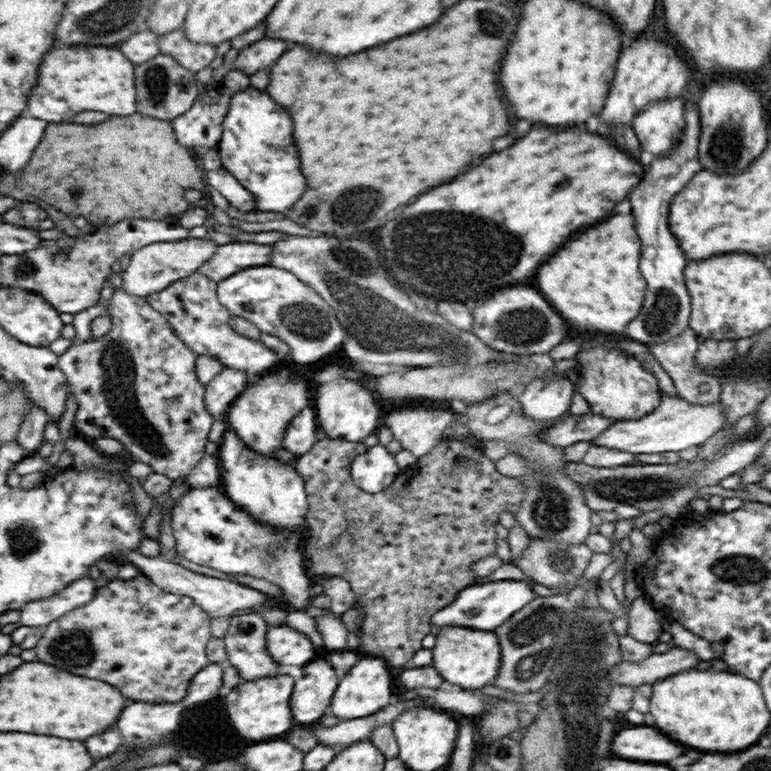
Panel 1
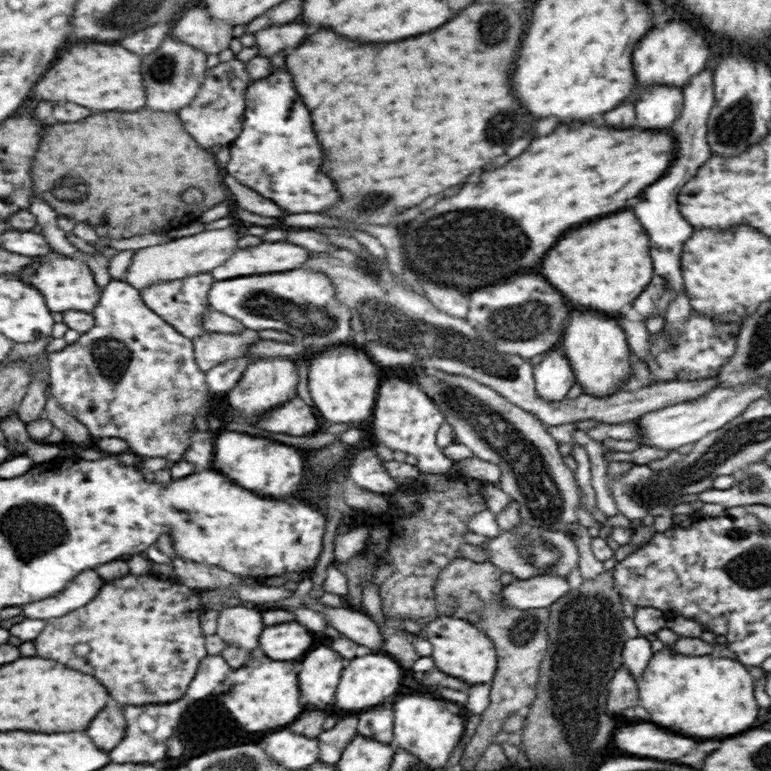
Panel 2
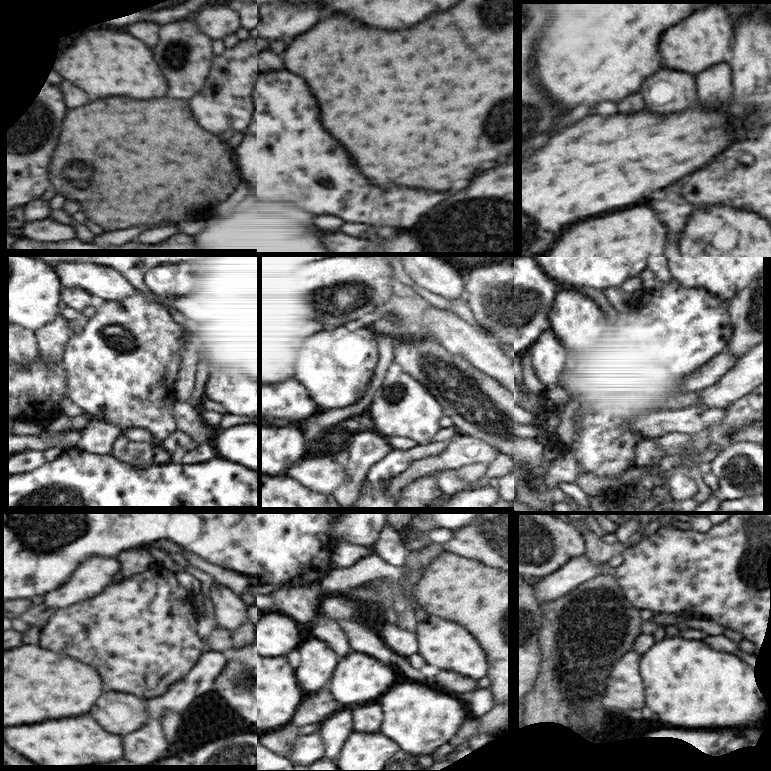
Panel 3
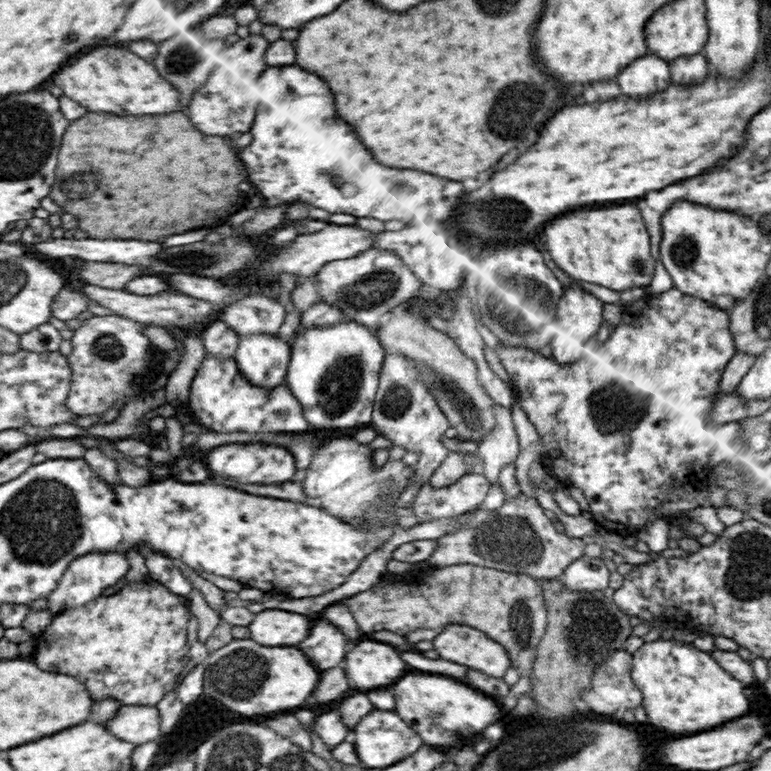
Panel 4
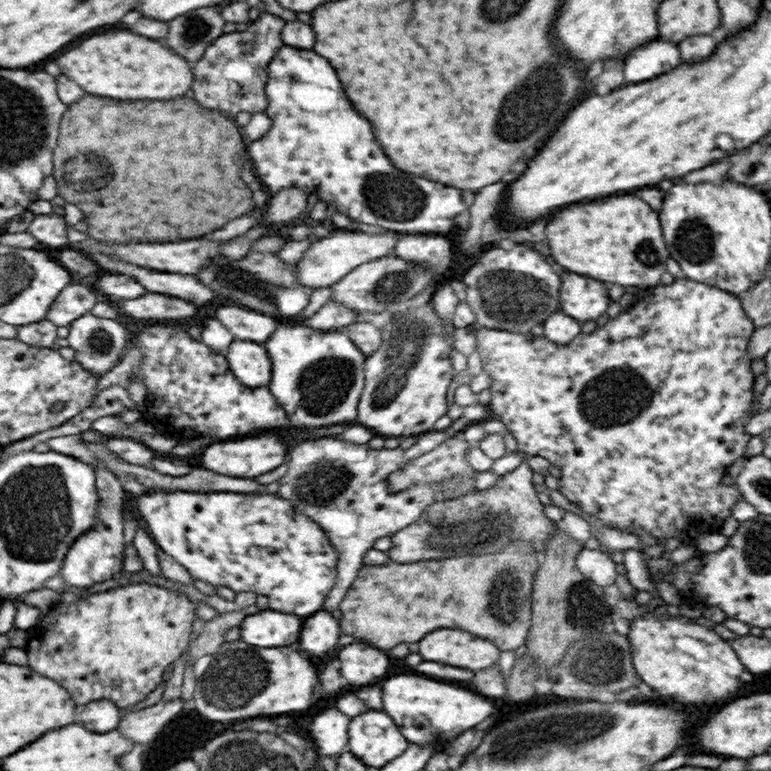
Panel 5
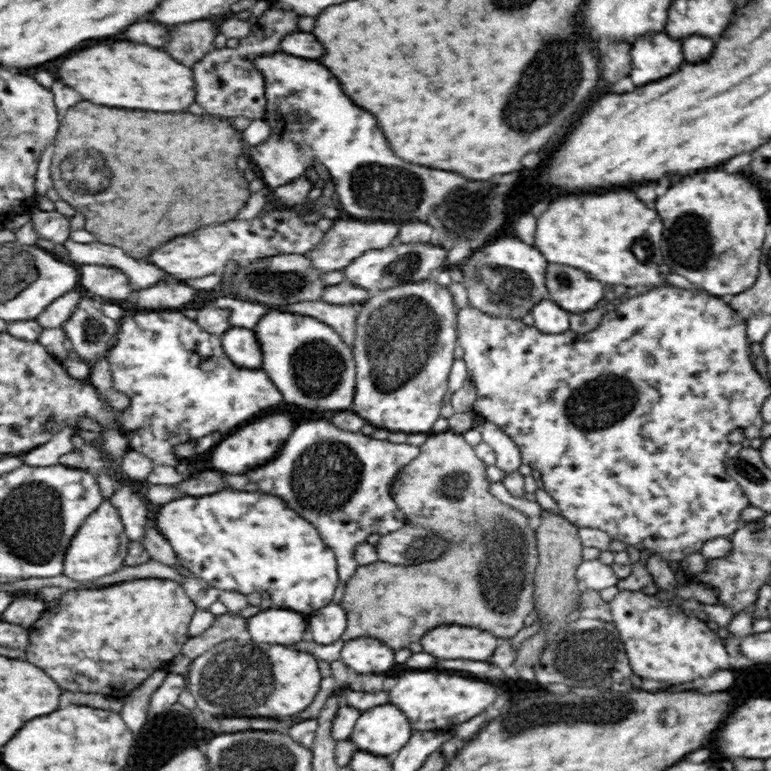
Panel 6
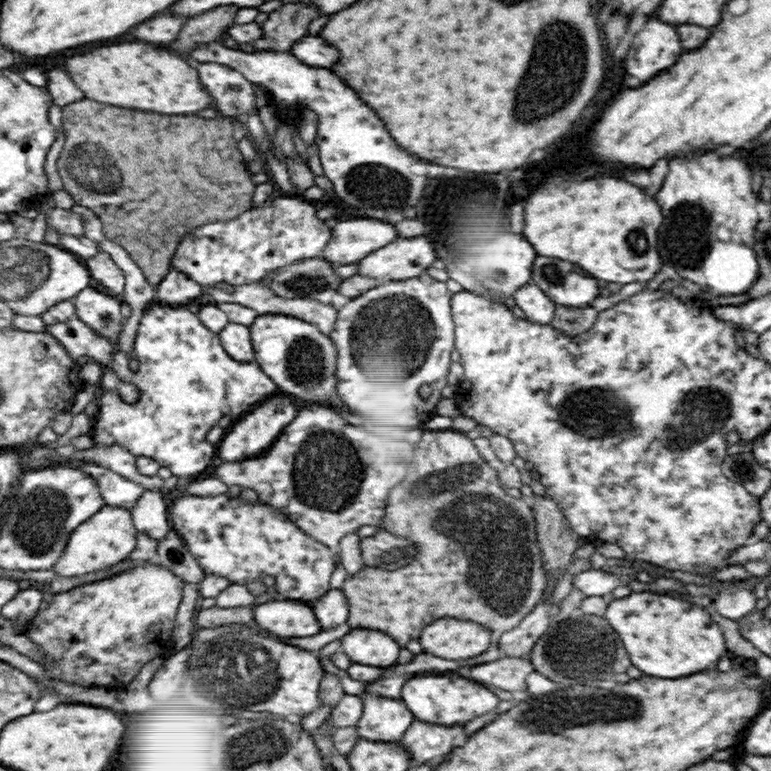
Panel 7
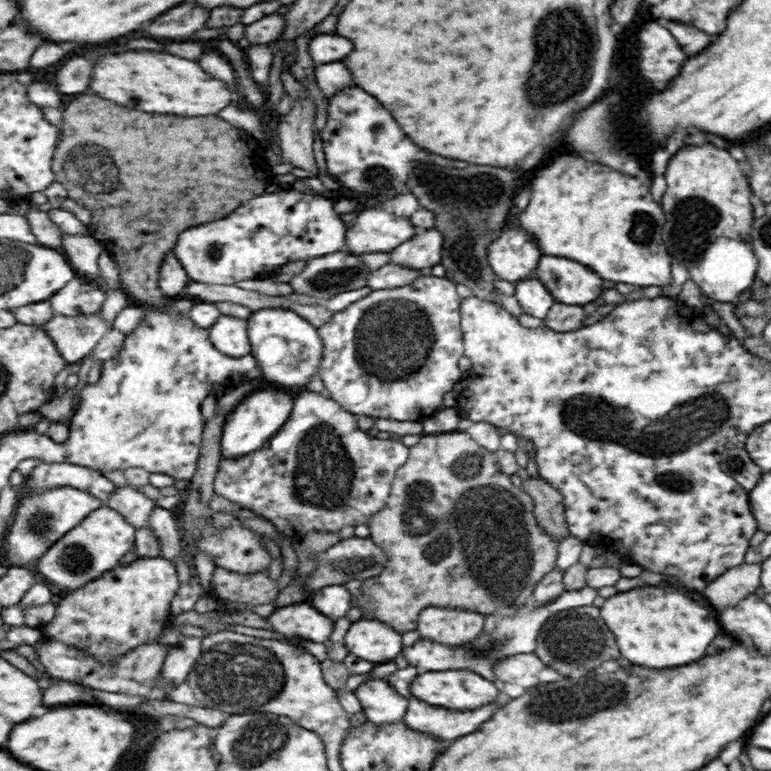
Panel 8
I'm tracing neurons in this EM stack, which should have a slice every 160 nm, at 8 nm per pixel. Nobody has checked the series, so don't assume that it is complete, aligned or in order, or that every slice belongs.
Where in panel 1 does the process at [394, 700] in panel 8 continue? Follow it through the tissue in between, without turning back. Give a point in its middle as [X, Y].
[359, 769]

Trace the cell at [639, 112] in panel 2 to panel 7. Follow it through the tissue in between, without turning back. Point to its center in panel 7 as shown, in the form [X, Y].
[655, 47]

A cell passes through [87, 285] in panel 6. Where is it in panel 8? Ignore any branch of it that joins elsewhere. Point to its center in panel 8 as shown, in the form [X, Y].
[83, 250]

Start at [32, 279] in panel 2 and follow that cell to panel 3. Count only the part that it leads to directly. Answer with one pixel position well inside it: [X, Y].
[101, 281]

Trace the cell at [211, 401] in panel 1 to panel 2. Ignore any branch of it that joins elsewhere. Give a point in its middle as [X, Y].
[223, 379]

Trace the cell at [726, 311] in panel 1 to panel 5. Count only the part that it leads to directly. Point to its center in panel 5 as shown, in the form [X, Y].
[720, 235]

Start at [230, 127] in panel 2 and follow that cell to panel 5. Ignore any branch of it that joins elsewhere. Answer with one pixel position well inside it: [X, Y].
[236, 77]

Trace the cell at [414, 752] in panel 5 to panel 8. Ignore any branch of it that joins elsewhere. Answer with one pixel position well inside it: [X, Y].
[446, 725]

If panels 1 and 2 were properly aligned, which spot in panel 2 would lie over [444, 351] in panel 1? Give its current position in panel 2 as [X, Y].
[447, 354]

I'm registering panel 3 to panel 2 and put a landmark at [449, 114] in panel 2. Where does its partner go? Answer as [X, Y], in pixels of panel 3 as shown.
[447, 111]

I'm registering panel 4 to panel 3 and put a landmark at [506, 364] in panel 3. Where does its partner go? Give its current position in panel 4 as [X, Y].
[512, 377]

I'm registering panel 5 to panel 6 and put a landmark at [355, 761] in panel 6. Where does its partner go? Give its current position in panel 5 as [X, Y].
[351, 759]

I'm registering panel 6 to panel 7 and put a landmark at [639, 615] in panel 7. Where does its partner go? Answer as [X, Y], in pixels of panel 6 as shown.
[636, 612]

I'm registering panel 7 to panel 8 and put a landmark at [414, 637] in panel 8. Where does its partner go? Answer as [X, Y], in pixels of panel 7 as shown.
[414, 638]

